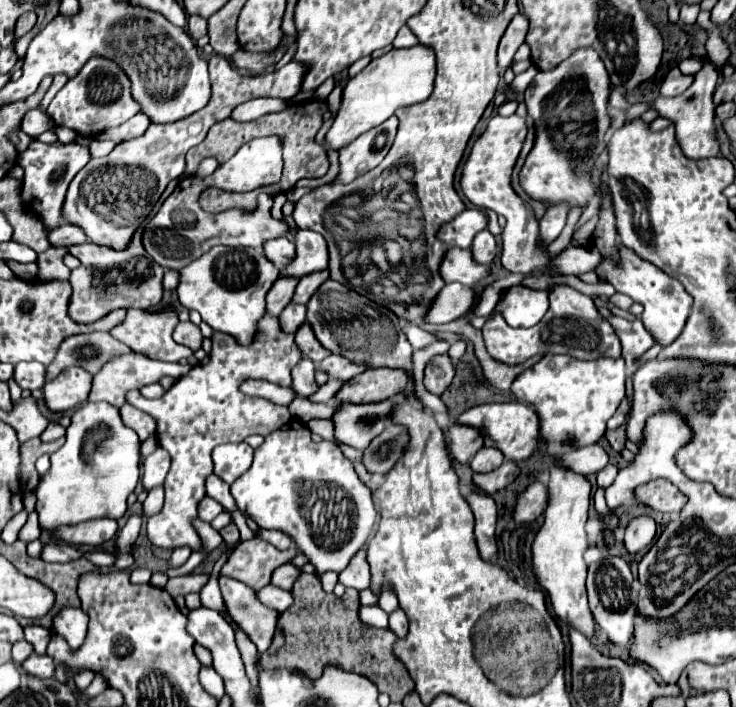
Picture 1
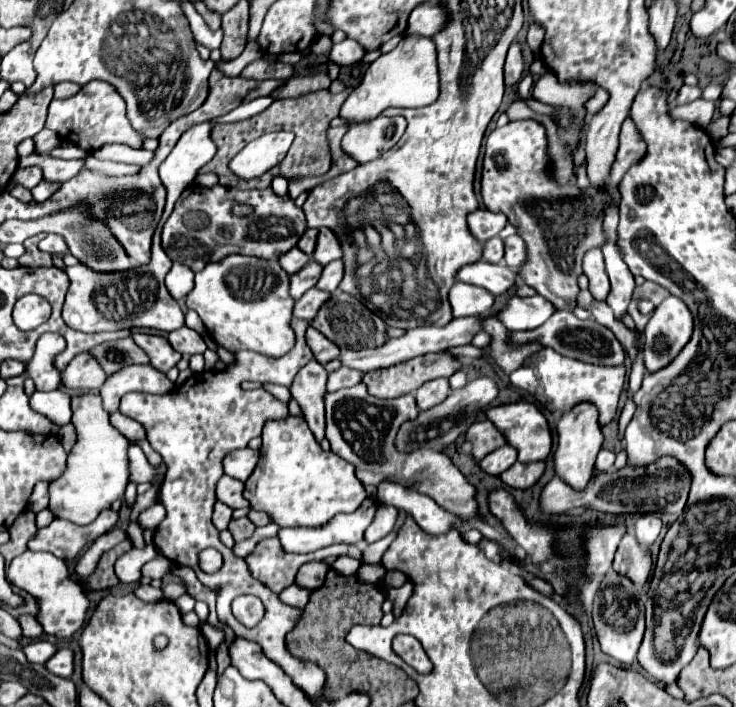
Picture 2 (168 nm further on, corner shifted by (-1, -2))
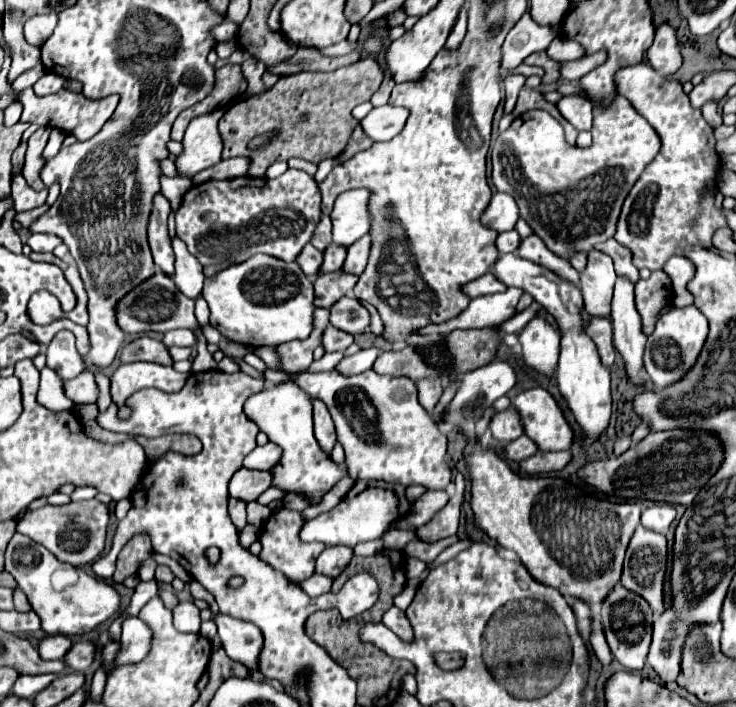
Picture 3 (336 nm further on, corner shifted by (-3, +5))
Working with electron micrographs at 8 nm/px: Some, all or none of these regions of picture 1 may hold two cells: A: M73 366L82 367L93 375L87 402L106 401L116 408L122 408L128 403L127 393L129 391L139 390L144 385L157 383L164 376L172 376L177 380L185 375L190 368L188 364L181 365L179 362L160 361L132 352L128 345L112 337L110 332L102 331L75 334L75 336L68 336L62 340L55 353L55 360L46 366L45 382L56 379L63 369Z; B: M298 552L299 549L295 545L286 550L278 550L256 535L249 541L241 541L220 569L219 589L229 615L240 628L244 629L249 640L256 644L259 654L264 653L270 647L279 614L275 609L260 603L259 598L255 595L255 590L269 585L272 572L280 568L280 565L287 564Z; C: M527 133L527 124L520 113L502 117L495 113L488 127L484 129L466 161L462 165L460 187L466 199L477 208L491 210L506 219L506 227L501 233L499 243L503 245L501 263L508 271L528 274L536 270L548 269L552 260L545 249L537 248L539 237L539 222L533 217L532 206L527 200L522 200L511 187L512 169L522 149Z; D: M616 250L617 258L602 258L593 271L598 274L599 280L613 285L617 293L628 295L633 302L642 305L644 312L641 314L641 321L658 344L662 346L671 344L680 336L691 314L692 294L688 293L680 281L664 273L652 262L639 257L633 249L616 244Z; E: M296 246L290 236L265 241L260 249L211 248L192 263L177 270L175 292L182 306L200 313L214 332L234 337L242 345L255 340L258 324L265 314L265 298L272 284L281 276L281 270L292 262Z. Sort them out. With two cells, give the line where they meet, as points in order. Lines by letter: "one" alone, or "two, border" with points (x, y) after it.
A: two, border (131, 352), (108, 360), (93, 375)
B: two, border (220, 576), (226, 575), (235, 578), (254, 590)
C: one
D: one
E: two, border (260, 248), (262, 253), (280, 270)

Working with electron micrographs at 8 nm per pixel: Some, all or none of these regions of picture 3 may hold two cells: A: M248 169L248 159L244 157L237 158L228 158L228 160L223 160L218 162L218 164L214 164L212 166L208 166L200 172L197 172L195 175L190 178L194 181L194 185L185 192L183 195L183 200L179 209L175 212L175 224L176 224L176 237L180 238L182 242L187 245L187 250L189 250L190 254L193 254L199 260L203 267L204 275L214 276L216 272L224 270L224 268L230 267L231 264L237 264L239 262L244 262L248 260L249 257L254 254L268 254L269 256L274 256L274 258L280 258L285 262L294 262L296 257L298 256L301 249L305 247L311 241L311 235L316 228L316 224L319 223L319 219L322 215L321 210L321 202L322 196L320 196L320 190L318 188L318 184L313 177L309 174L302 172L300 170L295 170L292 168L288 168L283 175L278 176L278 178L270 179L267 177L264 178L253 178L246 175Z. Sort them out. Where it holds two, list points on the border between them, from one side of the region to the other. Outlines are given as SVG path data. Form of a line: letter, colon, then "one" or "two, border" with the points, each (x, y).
A: two, border (245, 175), (227, 179), (209, 178), (194, 185)

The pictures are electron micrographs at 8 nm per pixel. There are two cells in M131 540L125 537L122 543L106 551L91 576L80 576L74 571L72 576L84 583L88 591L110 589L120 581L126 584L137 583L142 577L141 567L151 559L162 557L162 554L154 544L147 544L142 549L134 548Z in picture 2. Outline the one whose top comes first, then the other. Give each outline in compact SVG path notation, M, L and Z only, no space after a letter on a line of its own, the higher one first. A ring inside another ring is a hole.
M125 537L122 543L117 544L113 549L106 551L99 563L97 569L91 574L91 576L80 576L78 572L72 572L72 576L84 583L86 590L105 590L115 587L120 579L115 574L114 565L115 562L122 557L123 554L128 553L131 549L134 549L133 541L131 538Z
M147 544L147 546L142 549L131 549L131 551L123 554L122 557L115 562L115 574L117 574L117 578L123 581L123 583L137 583L142 577L141 567L156 557L162 557L162 554L155 548L154 544Z

